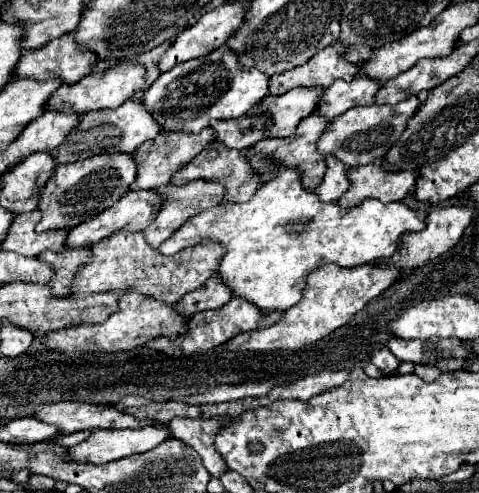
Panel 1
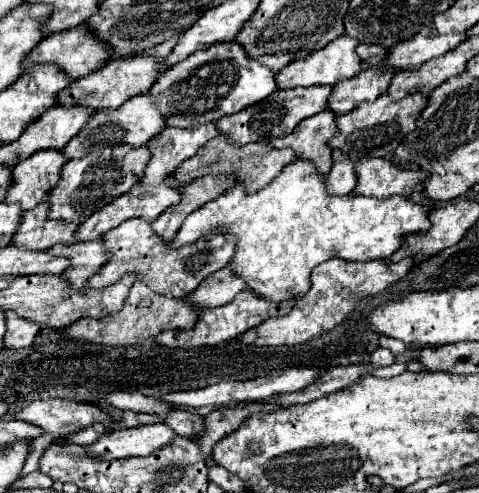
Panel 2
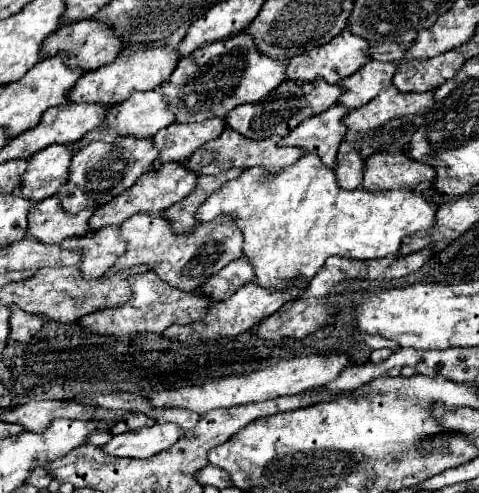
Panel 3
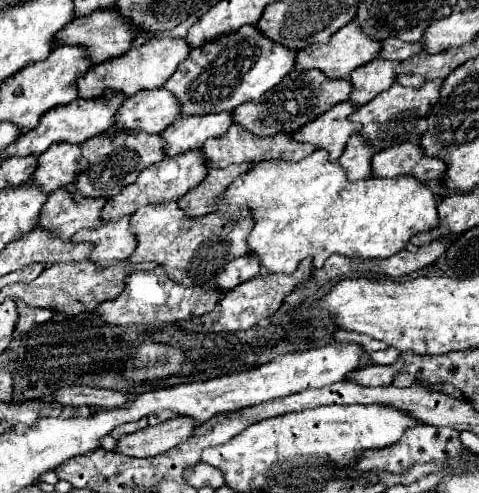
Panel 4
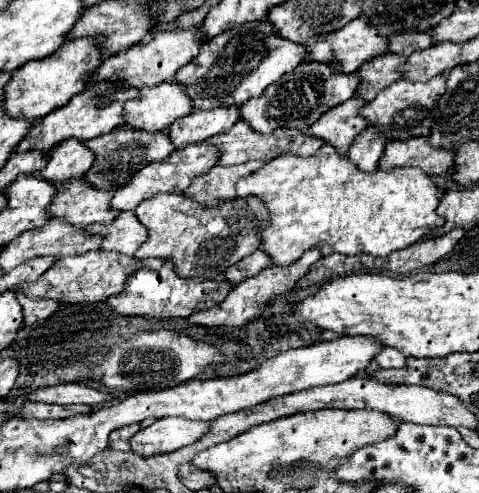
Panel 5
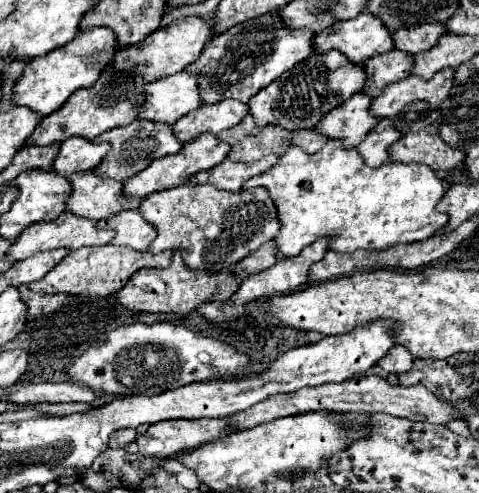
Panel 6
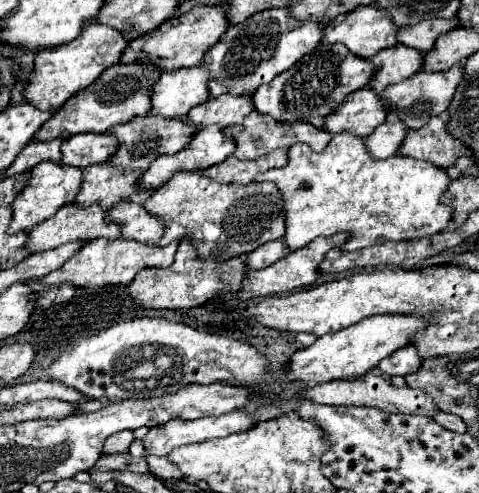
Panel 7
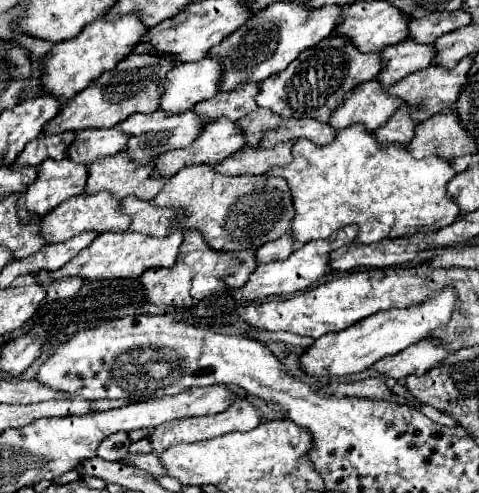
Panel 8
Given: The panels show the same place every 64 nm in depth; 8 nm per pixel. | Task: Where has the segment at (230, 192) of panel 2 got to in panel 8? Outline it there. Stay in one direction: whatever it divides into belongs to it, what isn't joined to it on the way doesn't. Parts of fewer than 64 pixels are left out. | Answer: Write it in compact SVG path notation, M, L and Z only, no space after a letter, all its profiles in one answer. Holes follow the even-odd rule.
M352 124L344 130L340 130L336 134L336 140L326 144L326 146L318 146L314 144L312 140L308 138L298 138L294 142L294 148L292 148L292 156L294 160L288 164L288 166L280 166L280 168L272 168L268 174L274 174L274 176L284 176L288 180L288 184L292 186L292 200L294 200L294 208L296 208L296 216L292 220L292 236L298 244L306 244L310 240L318 240L318 238L328 238L334 230L346 226L346 224L358 224L360 230L358 230L358 236L356 240L362 242L362 244L370 244L370 242L378 242L380 238L398 238L398 236L406 236L406 234L414 234L414 232L430 232L430 230L436 230L436 228L444 228L448 224L452 224L458 216L460 216L460 208L456 204L454 198L448 196L448 182L456 176L454 168L452 168L452 162L450 160L444 160L440 156L426 156L422 160L416 160L410 150L406 146L400 146L400 144L380 144L376 140L376 132L370 132L364 128L364 124Z

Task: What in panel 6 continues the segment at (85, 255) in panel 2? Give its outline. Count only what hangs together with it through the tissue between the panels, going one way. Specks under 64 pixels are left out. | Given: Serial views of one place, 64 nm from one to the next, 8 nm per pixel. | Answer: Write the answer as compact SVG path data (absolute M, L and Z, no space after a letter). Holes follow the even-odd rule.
M122 210L106 220L98 220L100 228L116 230L116 238L112 244L130 246L136 250L144 250L156 238L156 226L148 224L140 210Z

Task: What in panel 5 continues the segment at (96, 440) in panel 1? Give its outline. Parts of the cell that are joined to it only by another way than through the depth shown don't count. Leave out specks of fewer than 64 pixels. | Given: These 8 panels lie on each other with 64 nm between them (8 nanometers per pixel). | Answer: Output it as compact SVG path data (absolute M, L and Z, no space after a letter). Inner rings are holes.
M156 420L152 426L138 430L130 438L132 452L138 456L156 456L164 452L174 452L182 446L198 442L206 432L210 432L212 422L204 420Z

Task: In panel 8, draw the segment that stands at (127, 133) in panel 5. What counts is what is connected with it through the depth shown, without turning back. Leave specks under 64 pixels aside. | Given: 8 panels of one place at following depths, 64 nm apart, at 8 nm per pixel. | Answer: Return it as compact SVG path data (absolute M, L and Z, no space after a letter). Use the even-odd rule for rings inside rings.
M156 110L156 112L150 112L150 114L132 114L128 120L124 120L120 124L120 128L128 134L132 134L132 138L128 140L126 144L126 150L128 154L136 160L136 162L144 162L150 160L152 156L158 156L158 154L164 154L172 148L184 148L188 144L192 144L196 140L196 136L200 134L200 130L204 128L206 120L204 116L196 114L194 110L186 110L186 112L180 112L180 114L172 114L172 112L164 112L164 110Z

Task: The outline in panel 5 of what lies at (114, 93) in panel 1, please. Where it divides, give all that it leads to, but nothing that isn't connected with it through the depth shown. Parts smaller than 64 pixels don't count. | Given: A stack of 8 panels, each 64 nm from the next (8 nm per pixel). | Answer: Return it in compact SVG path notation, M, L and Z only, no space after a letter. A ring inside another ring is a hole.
M200 26L192 28L174 28L168 32L150 32L144 40L142 46L134 44L128 50L122 50L114 56L108 56L104 64L96 70L96 76L92 80L126 80L130 86L144 88L144 86L156 86L164 80L172 80L176 72L188 64L192 58L196 58L200 44L202 44L202 34Z

